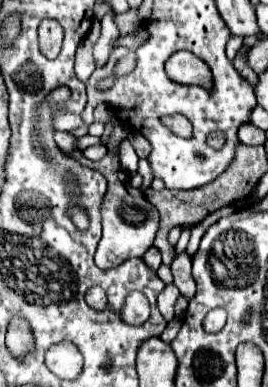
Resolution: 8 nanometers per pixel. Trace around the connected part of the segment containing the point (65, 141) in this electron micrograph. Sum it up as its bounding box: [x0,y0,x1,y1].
[54,132,78,152]

